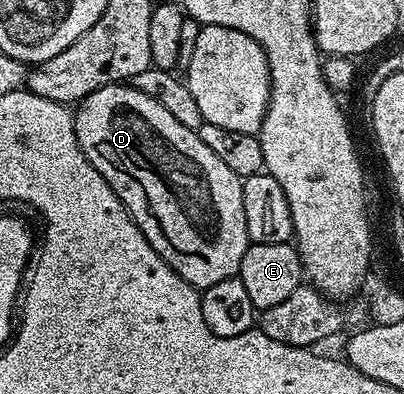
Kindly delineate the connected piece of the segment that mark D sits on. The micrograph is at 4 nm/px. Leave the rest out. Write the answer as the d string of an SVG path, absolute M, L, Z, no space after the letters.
M130 84L103 86L90 92L90 96L83 98L75 107L72 123L76 139L86 160L90 160L90 164L94 164L94 168L106 180L106 184L110 184L110 188L118 196L118 200L128 210L129 216L138 224L142 236L146 236L146 240L150 240L150 248L154 248L154 252L158 252L158 256L162 256L162 260L166 260L166 264L170 264L170 268L174 268L174 272L178 272L178 276L182 276L182 280L186 280L191 286L202 292L206 288L210 288L210 284L218 284L222 280L239 275L242 256L246 256L250 245L246 228L246 208L242 208L244 184L237 174L230 172L230 168L226 168L226 164L222 164L222 160L218 160L218 156L214 156L214 152L210 152L210 148L206 148L206 144L202 144L197 131L186 128L186 124L180 123L170 111L162 108L162 104L158 104L158 100L154 100L154 96L146 96L146 92L138 92L138 88L134 88Z

